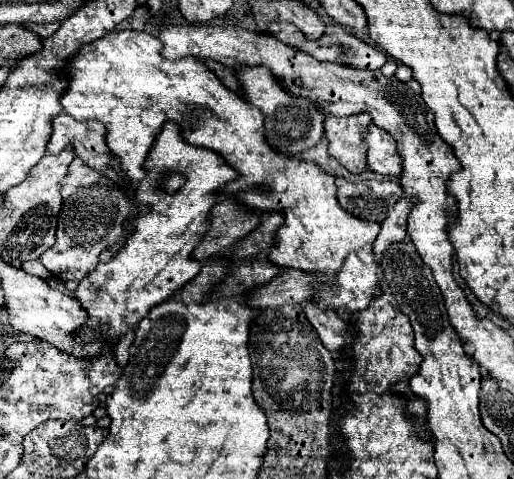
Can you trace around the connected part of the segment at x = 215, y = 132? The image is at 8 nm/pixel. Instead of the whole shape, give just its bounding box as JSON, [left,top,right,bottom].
[60,31,380,315]

